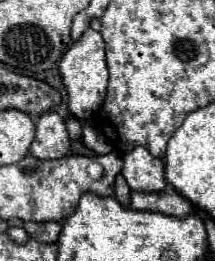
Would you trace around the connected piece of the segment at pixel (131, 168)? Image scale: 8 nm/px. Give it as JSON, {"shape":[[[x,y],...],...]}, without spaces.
{"shape":[[[143,146],[123,156],[123,178],[135,192],[161,192],[167,182],[163,178],[163,160],[151,156]]]}

